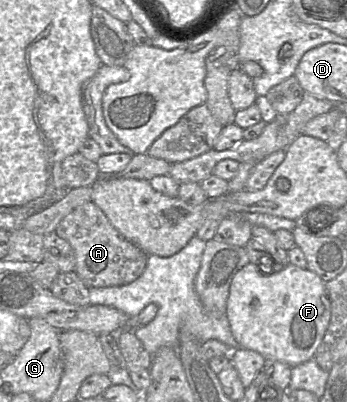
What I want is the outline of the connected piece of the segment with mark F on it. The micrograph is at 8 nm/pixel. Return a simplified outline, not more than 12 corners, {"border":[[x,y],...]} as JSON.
{"border":[[288,264],[233,277],[239,347],[293,367],[330,322],[325,282]]}

